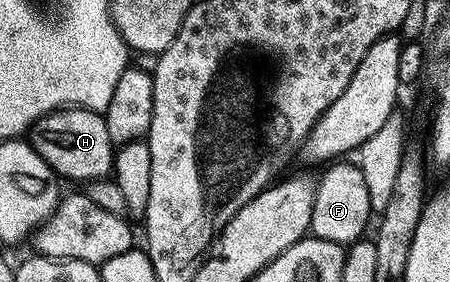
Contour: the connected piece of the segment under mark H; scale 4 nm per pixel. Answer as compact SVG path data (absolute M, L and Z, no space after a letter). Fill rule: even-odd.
M58 109L35 121L28 140L36 152L53 167L59 178L70 181L100 181L111 176L116 147L111 144L106 118L97 109Z

